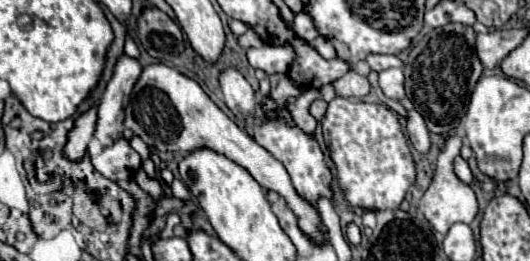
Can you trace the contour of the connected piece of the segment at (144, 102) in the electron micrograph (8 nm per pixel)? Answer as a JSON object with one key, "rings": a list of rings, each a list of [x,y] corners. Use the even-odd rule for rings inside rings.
{"rings":[[[162,63],[148,65],[142,69],[142,75],[138,83],[134,85],[134,93],[130,97],[130,105],[126,107],[126,121],[124,125],[134,131],[134,135],[142,137],[146,145],[156,147],[158,151],[180,151],[184,155],[196,151],[196,147],[208,147],[210,151],[216,151],[234,163],[240,163],[254,179],[256,183],[266,191],[276,191],[280,197],[286,199],[288,207],[294,211],[298,219],[298,227],[304,235],[308,235],[316,245],[324,245],[328,241],[326,229],[322,223],[322,217],[318,209],[300,197],[296,189],[292,187],[292,181],[288,173],[284,171],[284,165],[268,155],[264,147],[260,147],[242,127],[238,127],[230,117],[226,117],[202,91],[202,87],[178,73],[172,67],[166,67]]]}

